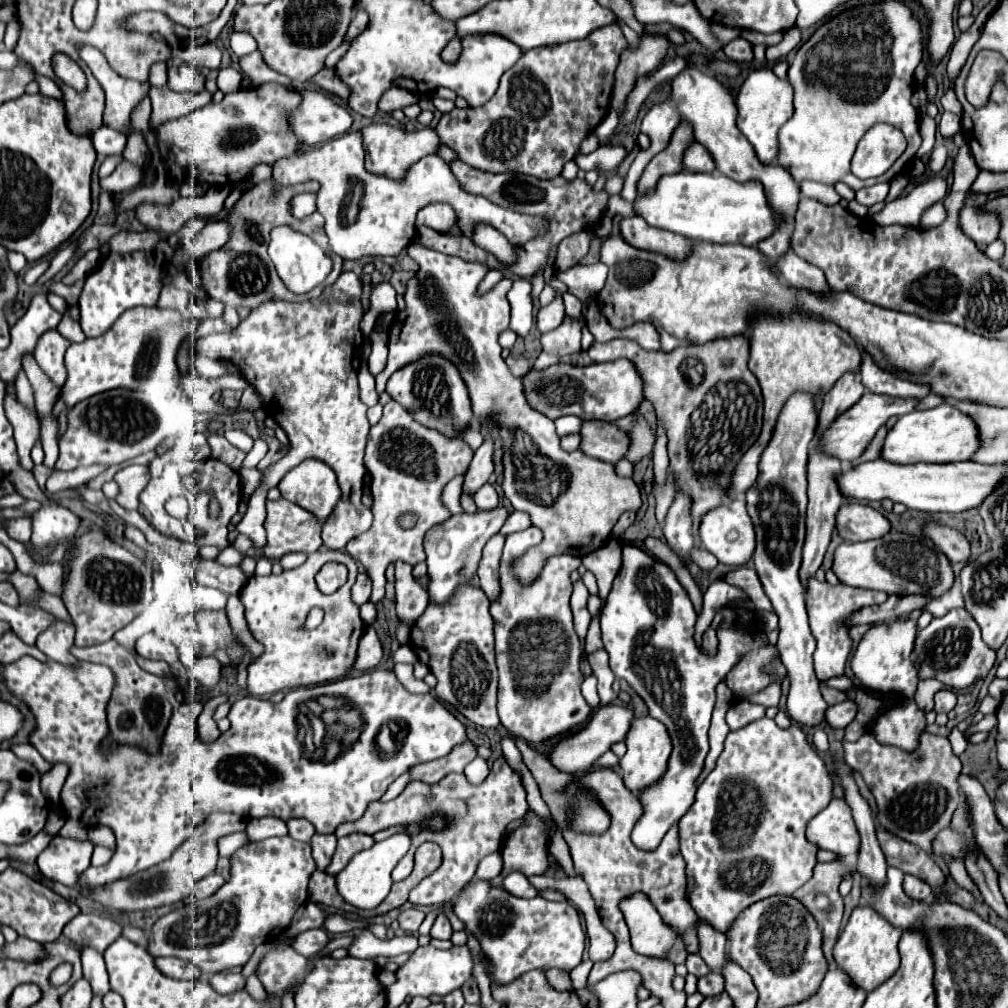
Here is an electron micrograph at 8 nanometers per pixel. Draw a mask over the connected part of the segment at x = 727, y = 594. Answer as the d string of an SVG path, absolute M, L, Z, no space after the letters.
M711 581L711 585L707 587L707 591L703 595L703 615L697 619L697 629L703 629L703 633L705 633L705 629L713 621L713 613L715 613L713 609L719 605L739 601L739 599L749 601L747 593L741 587L735 587L727 581Z

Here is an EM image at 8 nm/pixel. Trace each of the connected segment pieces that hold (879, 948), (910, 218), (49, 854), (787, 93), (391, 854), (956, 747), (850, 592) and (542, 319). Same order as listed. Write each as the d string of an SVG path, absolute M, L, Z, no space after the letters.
M857 907L851 913L851 919L847 927L843 929L835 949L833 957L841 971L845 971L851 979L851 983L863 991L873 991L879 987L885 979L889 979L899 969L899 951L897 943L901 939L901 929L889 925L879 913L875 913L871 907Z
M939 175L919 183L909 195L899 197L887 203L879 213L873 213L871 219L877 225L909 225L917 227L921 215L927 207L941 201L947 195L947 181Z
M55 835L50 845L37 857L41 873L53 881L73 887L79 875L89 867L91 843Z
M755 69L743 81L737 97L737 127L753 145L761 163L773 163L777 157L777 131L793 115L793 87L787 79L779 79L771 69Z
M395 833L381 843L375 843L373 847L361 851L361 853L355 853L355 857L349 859L345 869L341 869L341 873L335 875L335 885L337 885L339 895L347 903L351 903L353 907L359 907L359 909L377 907L389 895L389 889L393 883L391 871L399 863L399 859L407 853L407 849L409 849L409 835Z
M956 727L952 729L948 739L956 756L960 756L967 748L968 741L965 739L964 734Z
M817 579L809 581L805 601L807 601L809 625L811 625L811 631L817 639L817 649L815 649L813 657L815 657L815 673L817 673L819 681L839 677L839 675L845 673L845 663L847 663L847 657L849 657L849 651L851 651L851 645L853 645L853 641L849 637L849 627L845 625L845 619L849 615L853 615L857 609L861 609L865 605L883 603L885 599L887 599L887 593L881 593L881 591L855 589L855 587L847 587L843 583L833 587L827 581L819 583Z
M559 279L553 283L553 287L555 287L555 289L559 289L559 293L557 293L555 301L541 307L537 315L536 325L541 333L553 331L553 329L555 329L555 327L557 327L557 325L559 325L566 316L562 295L567 291L567 287L565 287Z

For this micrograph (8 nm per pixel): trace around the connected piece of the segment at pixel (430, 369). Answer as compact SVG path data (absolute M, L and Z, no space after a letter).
M431 355L419 359L397 373L393 373L387 381L387 393L393 401L403 405L413 413L413 419L429 429L437 429L449 439L459 439L461 433L471 423L471 401L467 395L467 387L459 377L459 371L451 361L445 361L439 355Z

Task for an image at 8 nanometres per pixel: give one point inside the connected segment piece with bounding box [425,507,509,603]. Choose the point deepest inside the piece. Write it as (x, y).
(453, 549)

